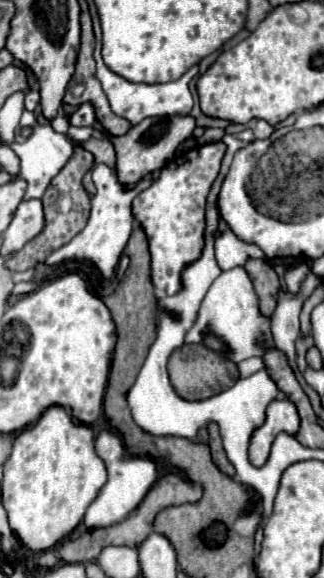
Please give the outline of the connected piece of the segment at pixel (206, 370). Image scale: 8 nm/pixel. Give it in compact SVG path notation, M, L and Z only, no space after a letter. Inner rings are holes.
M203 343L197 345L183 345L179 349L173 351L173 355L169 357L169 377L171 377L171 385L175 387L175 391L189 401L199 401L199 399L207 399L215 393L221 393L225 387L229 389L233 383L237 383L239 379L239 369L235 363L231 363L227 357L221 357L219 353L207 349Z

